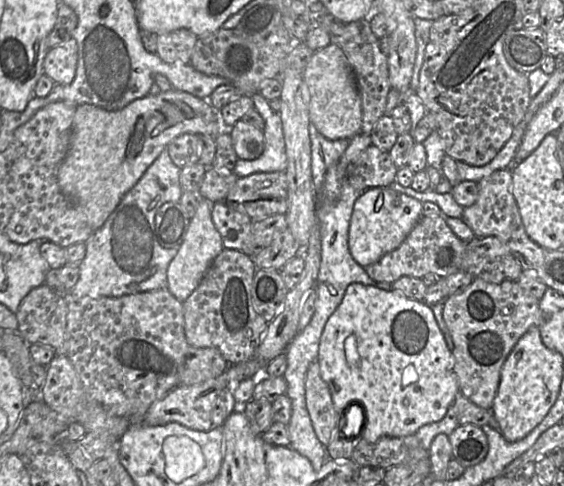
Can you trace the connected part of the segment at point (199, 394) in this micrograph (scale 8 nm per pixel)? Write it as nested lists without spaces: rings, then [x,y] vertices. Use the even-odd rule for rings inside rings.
[[[225,370],[219,376],[203,383],[183,386],[178,385],[164,397],[154,401],[140,420],[141,424],[148,426],[164,425],[169,422],[178,422],[190,429],[207,431],[213,426],[211,412],[218,393],[231,388],[231,383]]]

